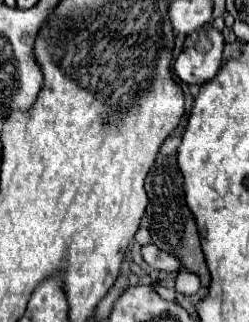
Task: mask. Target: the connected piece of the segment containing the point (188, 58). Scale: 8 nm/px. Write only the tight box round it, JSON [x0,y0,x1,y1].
[173,29,223,85]

